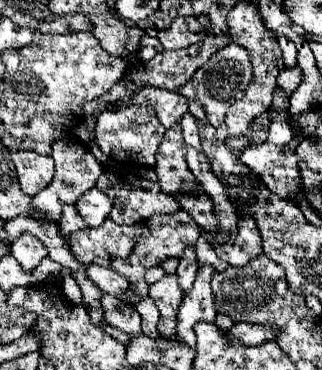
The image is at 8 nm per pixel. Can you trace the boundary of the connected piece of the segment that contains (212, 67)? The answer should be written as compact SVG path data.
M231 43L223 47L223 51L215 53L203 67L199 67L199 71L179 91L187 99L199 99L199 103L203 103L207 111L209 123L213 127L219 127L223 123L225 111L237 101L237 97L245 95L251 81L253 81L253 67L251 67L247 49L237 43Z

